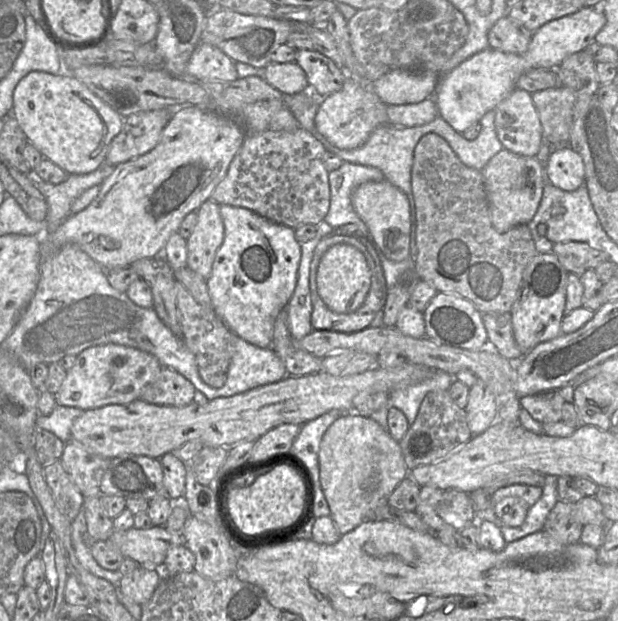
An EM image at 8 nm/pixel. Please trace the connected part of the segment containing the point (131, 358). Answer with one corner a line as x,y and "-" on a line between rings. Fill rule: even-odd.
117,344
89,347
76,356
73,367
54,395
57,405
83,411
111,404
128,404
138,400
142,391
157,377
161,370
158,360
151,354

